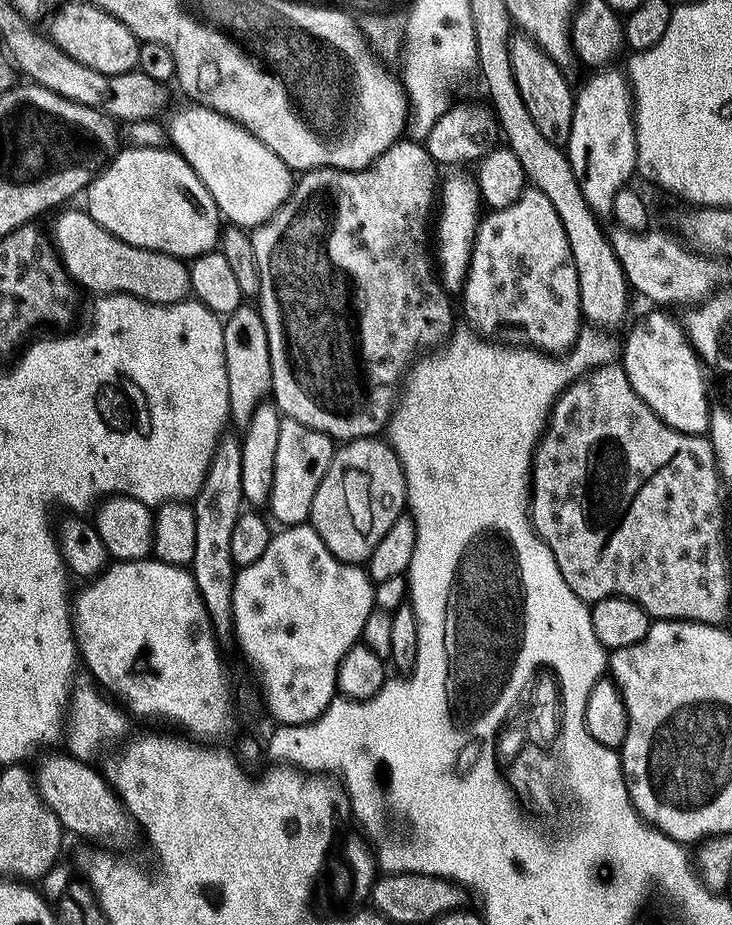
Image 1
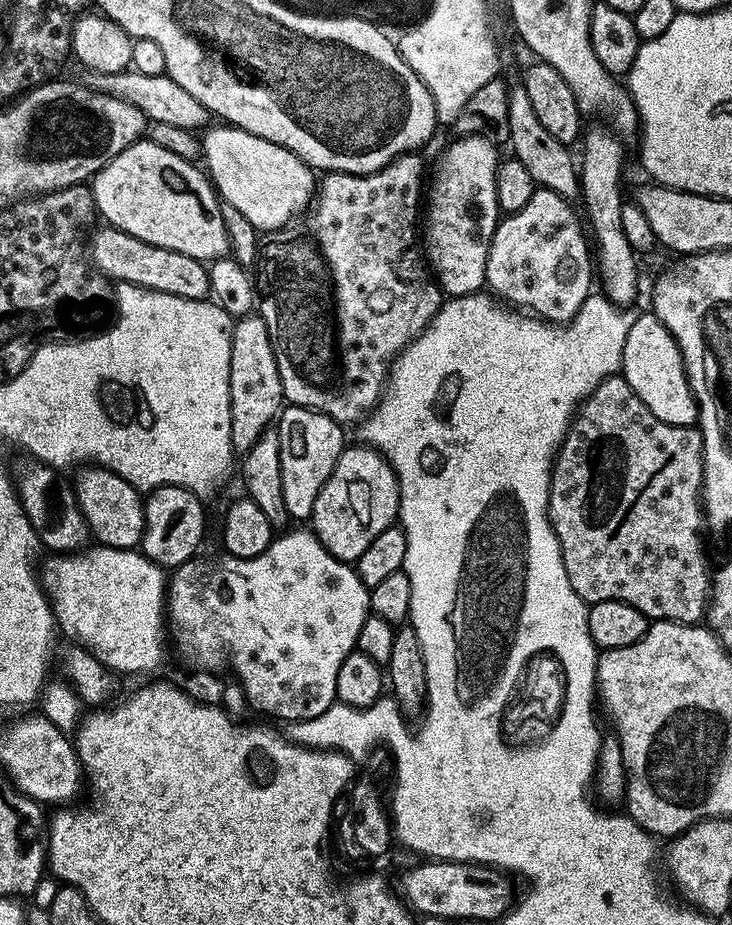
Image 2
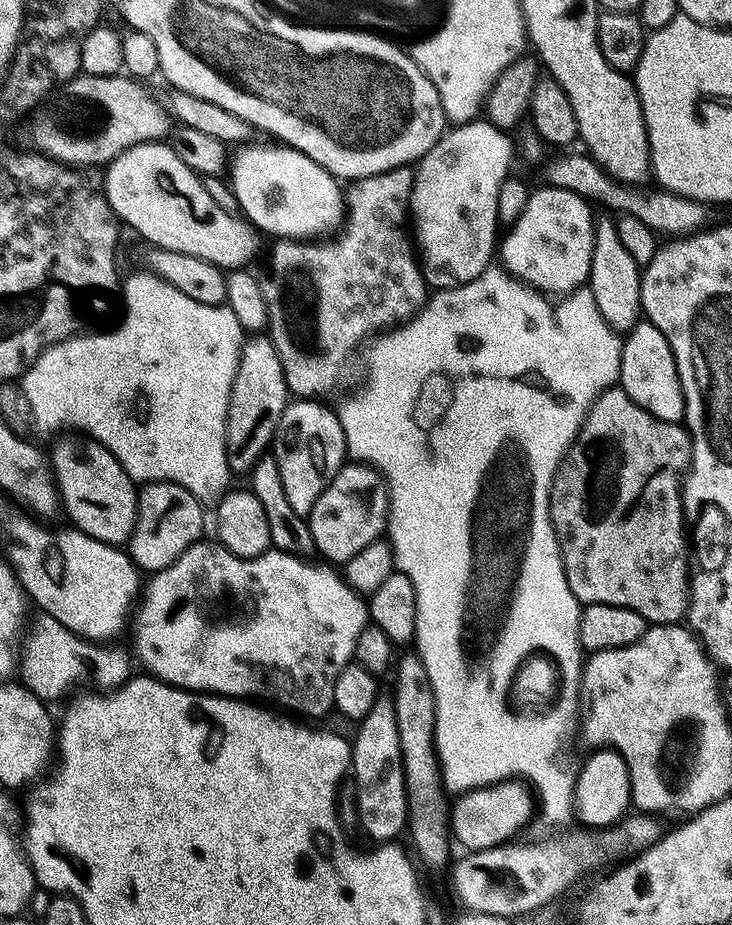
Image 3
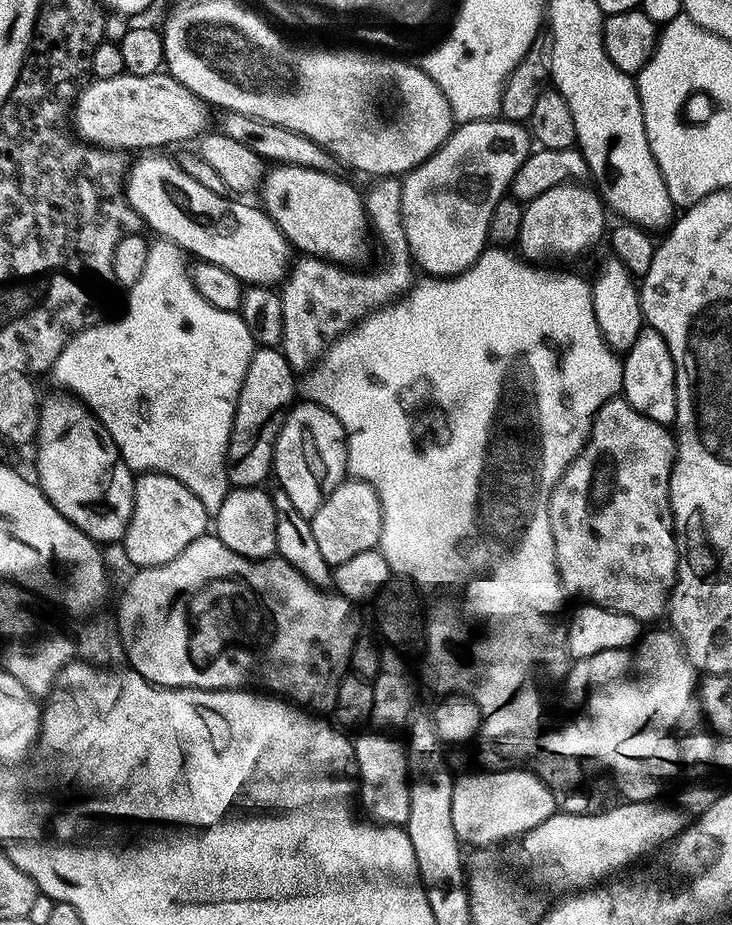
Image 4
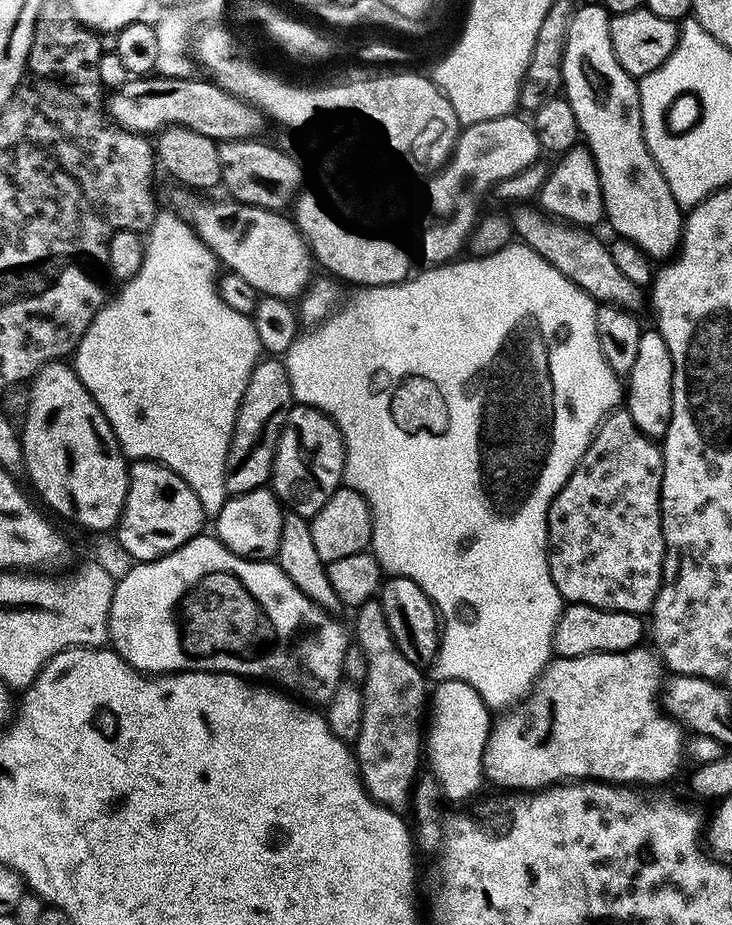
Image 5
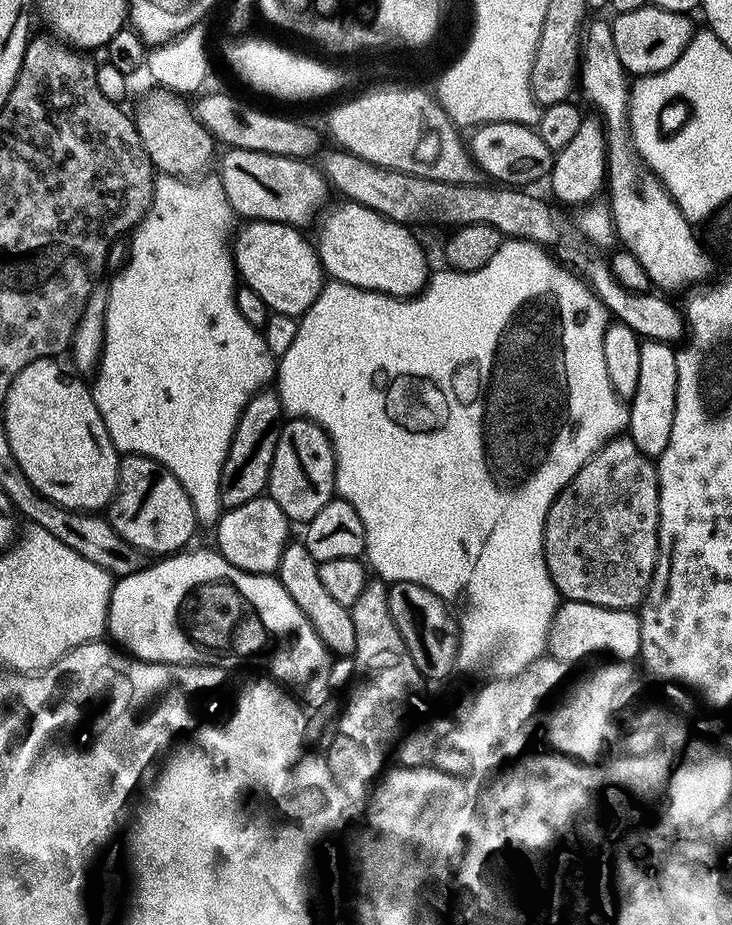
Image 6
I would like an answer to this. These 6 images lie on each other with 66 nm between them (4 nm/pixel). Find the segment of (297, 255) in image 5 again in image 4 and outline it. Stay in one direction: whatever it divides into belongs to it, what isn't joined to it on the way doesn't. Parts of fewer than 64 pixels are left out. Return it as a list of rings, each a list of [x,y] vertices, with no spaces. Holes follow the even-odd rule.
[[[144,154],[140,161],[133,163],[126,177],[126,195],[128,205],[140,215],[141,221],[148,224],[157,233],[157,237],[171,240],[172,243],[184,249],[185,253],[199,258],[201,261],[222,266],[230,270],[245,285],[262,284],[276,286],[288,274],[288,269],[294,260],[294,249],[282,230],[269,218],[263,207],[243,204],[243,199],[219,196],[201,183],[196,182],[190,174],[180,168],[175,159],[164,156],[168,154]]]

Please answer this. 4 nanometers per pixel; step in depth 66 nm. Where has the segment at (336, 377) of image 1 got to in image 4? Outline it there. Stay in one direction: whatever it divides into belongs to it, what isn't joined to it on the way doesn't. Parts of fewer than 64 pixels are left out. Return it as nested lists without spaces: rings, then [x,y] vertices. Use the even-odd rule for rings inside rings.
[[[380,178],[369,192],[366,192],[366,211],[371,231],[380,239],[380,248],[384,251],[384,265],[373,272],[356,272],[355,267],[322,260],[318,256],[301,255],[289,267],[287,276],[279,285],[282,302],[282,338],[280,344],[284,357],[290,362],[293,370],[307,370],[324,354],[324,349],[336,339],[343,336],[354,324],[360,323],[369,312],[384,307],[400,299],[414,283],[414,261],[408,243],[406,230],[402,230],[402,183],[396,178]]]

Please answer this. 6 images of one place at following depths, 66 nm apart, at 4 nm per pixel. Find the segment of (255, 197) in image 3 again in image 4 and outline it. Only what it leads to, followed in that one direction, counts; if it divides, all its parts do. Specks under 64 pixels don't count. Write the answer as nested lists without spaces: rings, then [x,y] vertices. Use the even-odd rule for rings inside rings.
[[[289,164],[273,167],[262,181],[262,193],[264,192],[262,207],[269,218],[282,230],[282,234],[293,249],[309,256],[318,256],[322,260],[330,260],[345,266],[356,266],[368,252],[368,236],[370,240],[366,200],[354,185],[347,184],[338,177],[339,175],[330,172],[319,172]]]

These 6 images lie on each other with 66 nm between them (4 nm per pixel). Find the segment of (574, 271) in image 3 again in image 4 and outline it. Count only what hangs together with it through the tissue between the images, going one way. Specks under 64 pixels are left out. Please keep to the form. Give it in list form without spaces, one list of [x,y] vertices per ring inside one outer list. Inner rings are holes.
[[[580,182],[559,184],[524,204],[522,230],[518,241],[521,257],[532,262],[548,262],[544,260],[550,259],[555,252],[584,252],[600,235],[600,239],[605,235],[606,205],[601,200],[599,191],[591,187],[583,188],[584,186]]]

